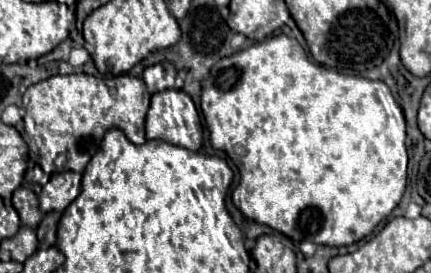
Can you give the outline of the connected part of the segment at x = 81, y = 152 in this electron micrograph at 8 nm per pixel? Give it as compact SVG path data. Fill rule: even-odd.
M89 74L51 76L47 80L41 80L33 86L29 86L27 92L23 95L22 106L26 110L24 129L27 137L30 138L28 146L38 147L37 163L48 175L63 170L83 172L87 162L91 160L91 156L97 152L97 148L103 140L103 134L109 128L119 128L121 132L125 132L125 136L133 144L143 144L145 142L145 119L150 100L151 94L147 91L145 82L135 78L135 76L129 76L129 74L111 76L111 78L95 78L95 76L89 76Z

